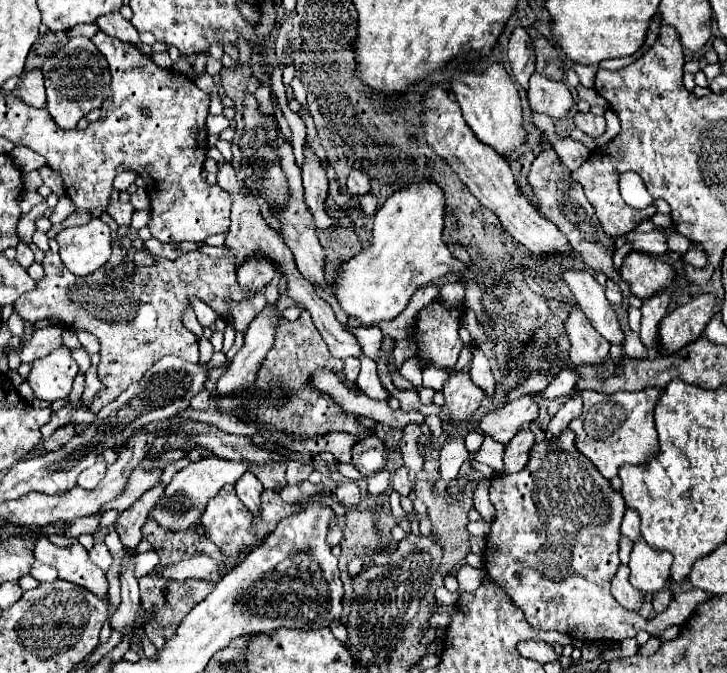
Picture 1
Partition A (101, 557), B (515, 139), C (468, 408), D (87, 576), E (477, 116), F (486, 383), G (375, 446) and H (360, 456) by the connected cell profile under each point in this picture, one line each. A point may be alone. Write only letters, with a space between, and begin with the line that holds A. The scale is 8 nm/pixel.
A
B E
C
D
F
G H

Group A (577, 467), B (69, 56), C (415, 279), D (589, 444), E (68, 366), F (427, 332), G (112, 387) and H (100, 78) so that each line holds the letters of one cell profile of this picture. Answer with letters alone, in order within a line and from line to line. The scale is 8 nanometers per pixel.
A
B H
C
D
E
F
G

